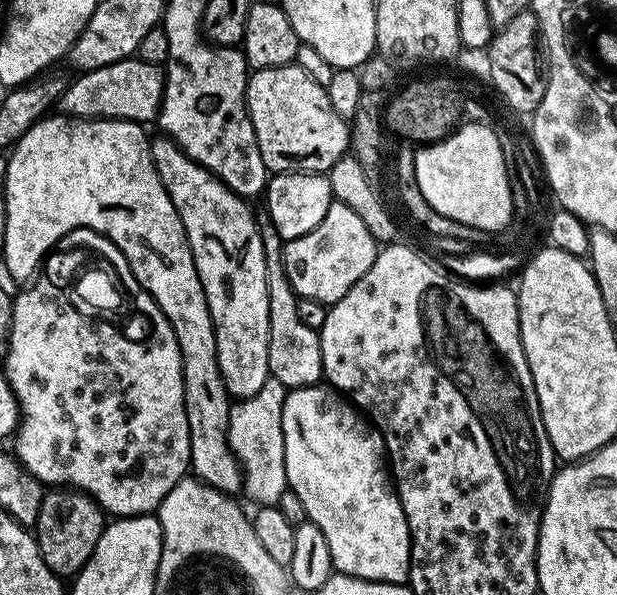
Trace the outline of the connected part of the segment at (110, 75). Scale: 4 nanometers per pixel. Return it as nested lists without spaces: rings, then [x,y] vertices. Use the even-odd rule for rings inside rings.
[[[136,57],[103,65],[103,69],[78,74],[63,93],[59,104],[64,114],[78,119],[126,119],[132,123],[149,125],[161,112],[165,92],[165,72],[156,63]]]

